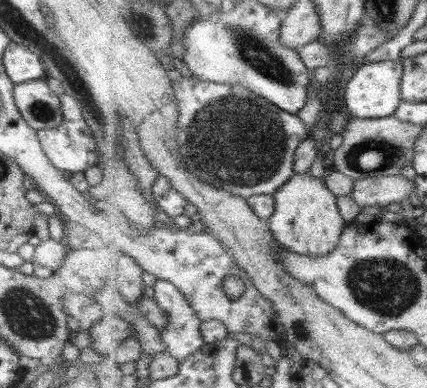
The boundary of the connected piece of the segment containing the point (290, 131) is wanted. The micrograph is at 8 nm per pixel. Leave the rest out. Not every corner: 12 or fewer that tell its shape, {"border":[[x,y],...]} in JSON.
{"border":[[174,81],[199,179],[275,194],[309,125],[242,85]]}

